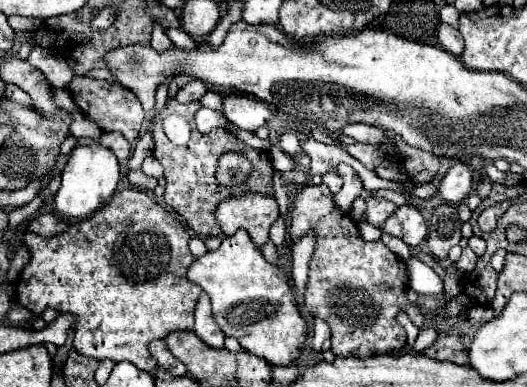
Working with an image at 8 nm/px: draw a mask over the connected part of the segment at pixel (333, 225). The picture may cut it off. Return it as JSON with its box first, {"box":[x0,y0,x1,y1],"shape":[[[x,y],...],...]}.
{"box":[289,184,427,356],"shape":[[[303,184],[291,204],[291,226],[289,236],[291,242],[299,240],[299,228],[311,228],[317,236],[315,252],[309,260],[309,280],[305,288],[305,306],[311,316],[321,318],[331,328],[331,350],[335,356],[371,356],[371,354],[388,354],[401,350],[405,344],[405,331],[401,324],[397,324],[397,314],[405,312],[413,320],[417,328],[423,328],[427,322],[425,310],[411,302],[405,294],[407,288],[407,266],[401,258],[397,258],[381,240],[379,242],[365,242],[357,230],[357,222],[343,210],[339,210],[331,198],[331,190],[325,184]]]}

